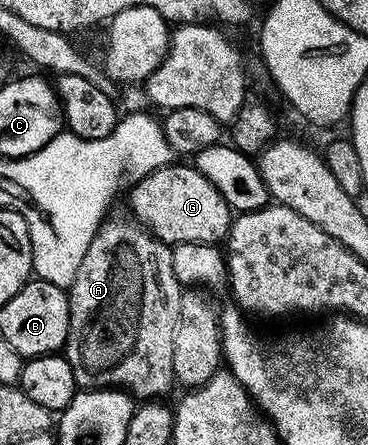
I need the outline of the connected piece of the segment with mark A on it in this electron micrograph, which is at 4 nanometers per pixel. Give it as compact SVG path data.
M135 220L105 221L96 231L90 248L67 291L70 304L70 332L62 351L74 372L77 387L85 390L119 388L136 400L160 400L174 387L174 331L182 283L174 272L173 247L154 237L147 226Z

